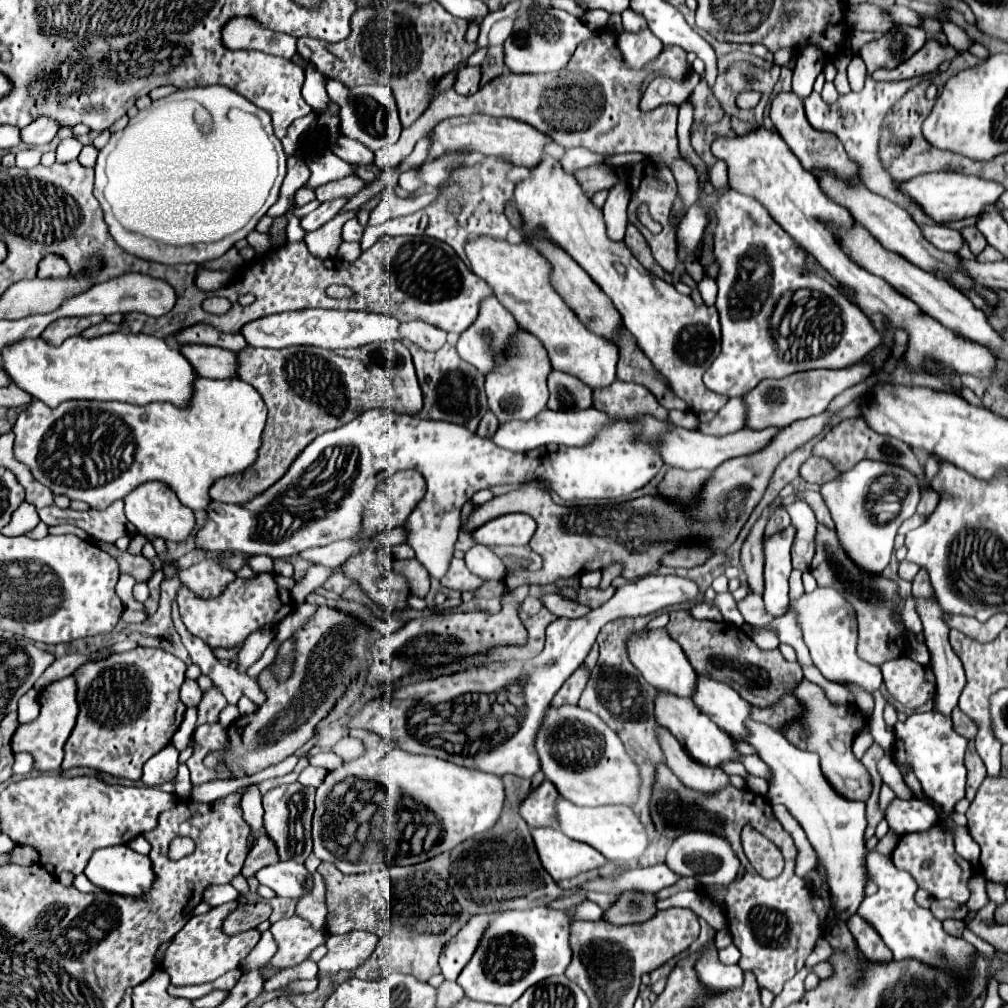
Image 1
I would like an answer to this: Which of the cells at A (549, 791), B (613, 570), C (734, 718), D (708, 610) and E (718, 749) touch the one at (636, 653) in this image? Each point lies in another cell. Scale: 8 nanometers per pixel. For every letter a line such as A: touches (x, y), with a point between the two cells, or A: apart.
A: apart
B: apart
C: touches (695, 688)
D: apart
E: touches (675, 695)

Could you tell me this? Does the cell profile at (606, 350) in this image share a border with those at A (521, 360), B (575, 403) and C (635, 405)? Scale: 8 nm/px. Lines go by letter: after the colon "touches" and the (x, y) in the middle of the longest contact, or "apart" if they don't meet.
A: touches (542, 345)
B: touches (575, 376)
C: touches (604, 386)

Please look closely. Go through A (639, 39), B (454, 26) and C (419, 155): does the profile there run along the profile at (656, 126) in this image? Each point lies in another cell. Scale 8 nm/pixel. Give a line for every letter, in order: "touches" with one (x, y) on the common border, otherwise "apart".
A: touches (632, 68)
B: touches (419, 117)
C: touches (413, 148)

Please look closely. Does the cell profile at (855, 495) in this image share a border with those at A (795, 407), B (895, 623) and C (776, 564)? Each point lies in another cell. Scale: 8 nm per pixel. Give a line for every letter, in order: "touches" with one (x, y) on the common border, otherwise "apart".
A: apart
B: touches (851, 558)
C: apart

